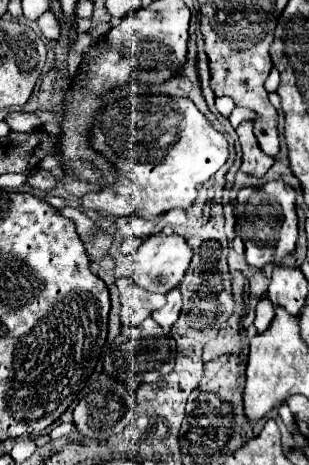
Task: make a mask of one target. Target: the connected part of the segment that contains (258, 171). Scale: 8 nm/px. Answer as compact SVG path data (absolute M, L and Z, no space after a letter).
M242 122L238 128L236 128L236 134L240 138L240 146L242 146L242 166L240 170L244 174L250 174L250 176L256 176L256 178L262 178L270 166L274 164L274 158L266 156L258 142L256 142L256 136L254 136L254 126L252 122Z

